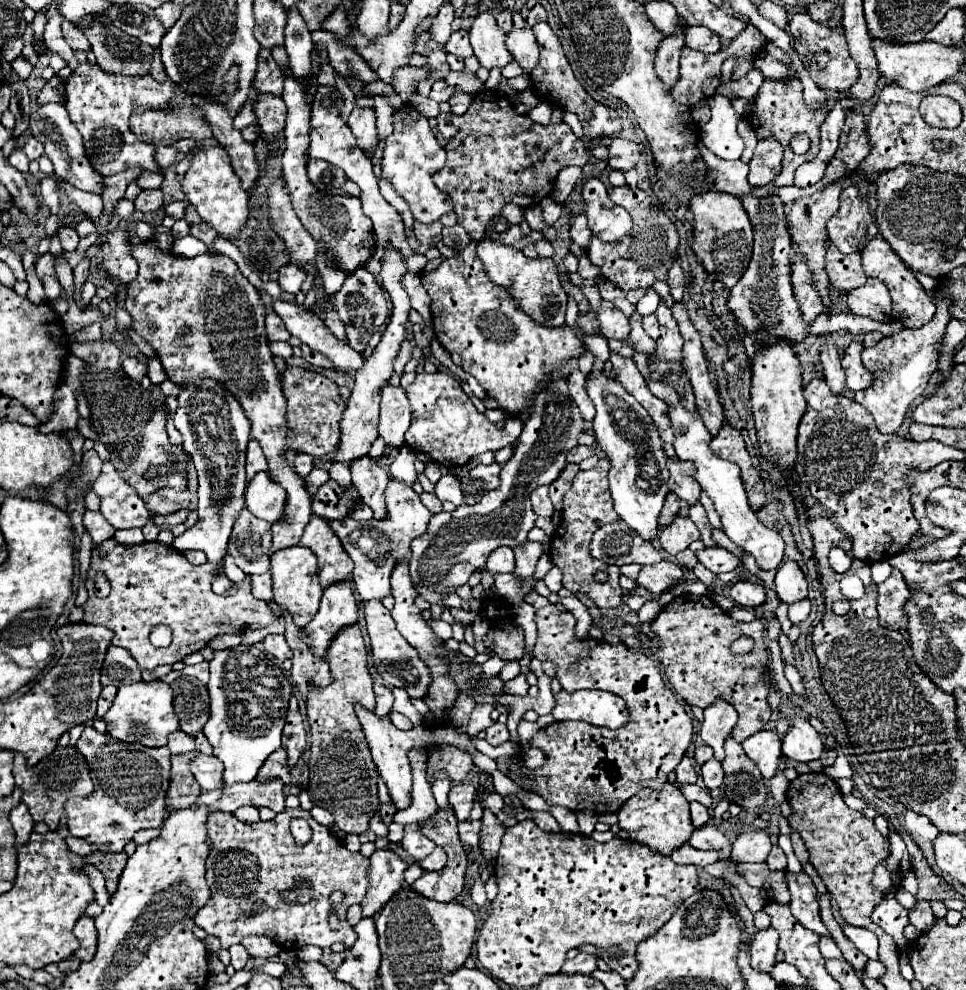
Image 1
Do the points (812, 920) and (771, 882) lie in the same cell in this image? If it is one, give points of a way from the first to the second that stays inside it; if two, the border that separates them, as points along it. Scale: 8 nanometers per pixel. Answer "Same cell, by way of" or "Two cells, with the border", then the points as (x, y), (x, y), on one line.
Two cells, with the border (784, 871), (786, 881), (788, 884), (788, 889), (791, 893), (791, 899), (789, 904)

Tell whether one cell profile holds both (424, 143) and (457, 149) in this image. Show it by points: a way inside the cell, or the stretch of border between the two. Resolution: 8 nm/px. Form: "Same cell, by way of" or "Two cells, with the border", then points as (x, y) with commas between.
Two cells, with the border (445, 147), (447, 151), (445, 167), (433, 176), (433, 180), (436, 187), (445, 194), (448, 194), (448, 197), (452, 200), (453, 211)

